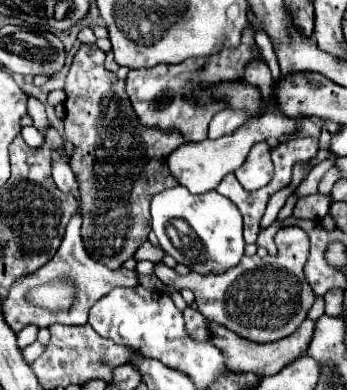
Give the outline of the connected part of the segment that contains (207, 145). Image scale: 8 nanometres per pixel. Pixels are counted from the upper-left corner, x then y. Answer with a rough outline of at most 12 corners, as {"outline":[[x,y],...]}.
{"outline":[[275,113],[215,141],[183,143],[165,161],[191,193],[219,185],[253,143],[297,129]]}

